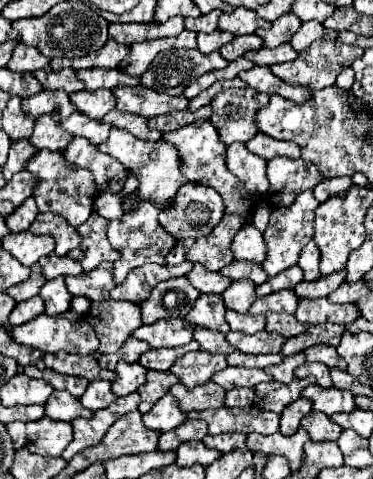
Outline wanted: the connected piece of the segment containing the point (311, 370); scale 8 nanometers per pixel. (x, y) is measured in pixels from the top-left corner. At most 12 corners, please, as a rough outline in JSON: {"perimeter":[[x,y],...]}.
{"perimeter":[[303,363],[297,377],[315,377],[323,389],[331,387],[325,363]]}

